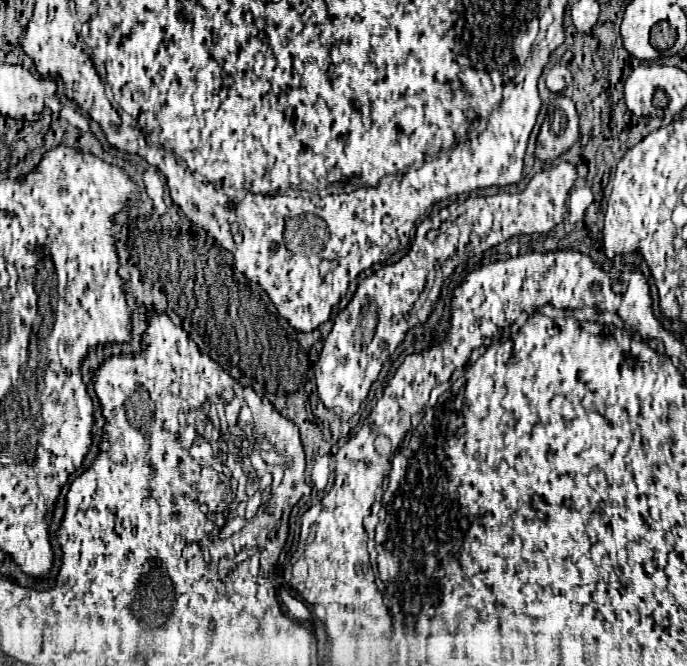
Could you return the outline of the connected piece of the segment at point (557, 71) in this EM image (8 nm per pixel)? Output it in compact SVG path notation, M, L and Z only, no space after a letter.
M557 62L549 74L547 74L547 88L551 92L561 92L565 86L567 86L567 80L569 80L571 72L567 70L567 66L563 66L561 62Z

